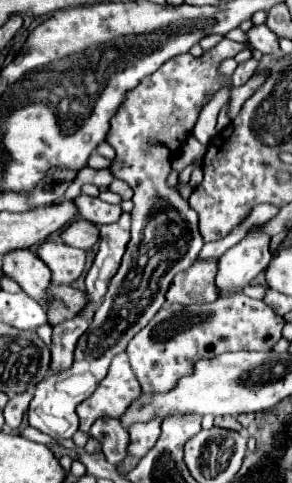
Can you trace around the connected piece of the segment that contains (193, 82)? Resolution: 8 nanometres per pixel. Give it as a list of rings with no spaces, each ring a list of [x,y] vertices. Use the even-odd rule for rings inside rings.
[[[223,38],[201,58],[193,58],[191,54],[171,58],[155,74],[141,80],[113,116],[111,130],[105,140],[117,152],[111,162],[115,178],[125,180],[135,192],[131,240],[119,272],[109,284],[103,304],[97,308],[87,332],[77,342],[73,366],[69,370],[61,370],[61,374],[51,374],[37,384],[37,392],[27,410],[31,428],[37,428],[51,438],[71,438],[77,432],[77,406],[89,398],[101,378],[105,378],[115,354],[123,352],[129,340],[161,310],[173,276],[179,270],[187,270],[197,260],[205,244],[199,234],[197,212],[189,208],[187,200],[183,200],[177,190],[167,190],[165,178],[171,172],[171,158],[191,134],[207,94],[232,86],[231,78],[217,74],[219,62],[245,48],[247,44]]]

